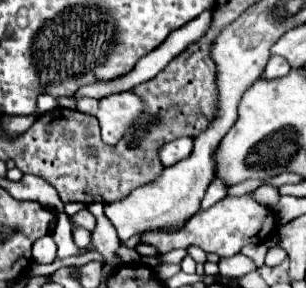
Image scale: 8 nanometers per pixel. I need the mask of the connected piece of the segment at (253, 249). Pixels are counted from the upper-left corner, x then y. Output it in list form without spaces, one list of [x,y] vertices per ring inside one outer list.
[[[251,244],[251,246],[245,246],[245,248],[241,250],[241,254],[249,256],[251,260],[255,260],[257,266],[263,266],[265,252],[267,252],[267,246],[265,246],[265,244]]]

